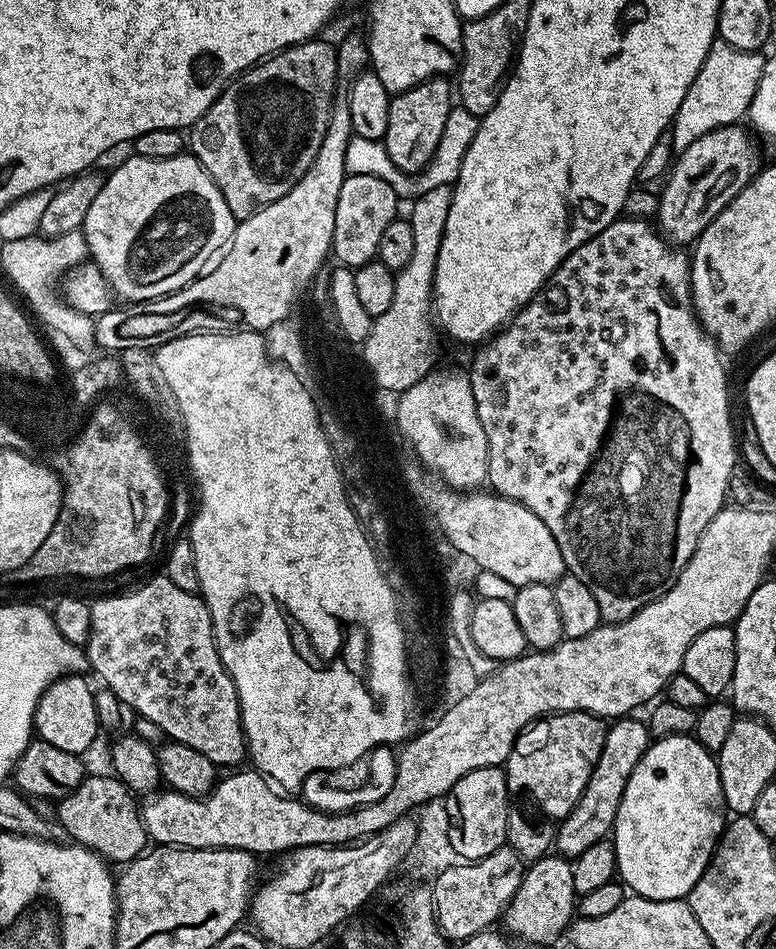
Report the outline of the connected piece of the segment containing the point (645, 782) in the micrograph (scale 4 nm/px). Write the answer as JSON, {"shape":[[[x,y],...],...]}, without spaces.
{"shape":[[[695,735],[653,739],[634,766],[618,806],[614,843],[619,879],[637,896],[685,899],[708,869],[725,823],[715,755],[706,751]]]}

